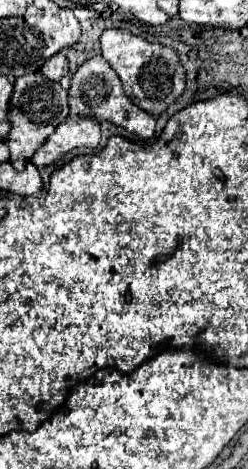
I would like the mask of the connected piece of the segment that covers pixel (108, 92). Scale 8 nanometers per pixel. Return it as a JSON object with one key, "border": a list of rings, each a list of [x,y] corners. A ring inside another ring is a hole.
{"border":[[[85,62],[77,68],[69,86],[69,106],[75,108],[79,116],[99,116],[115,126],[127,128],[139,138],[151,138],[155,134],[155,118],[131,102],[131,98],[123,92],[117,72],[109,66],[109,62]]]}

